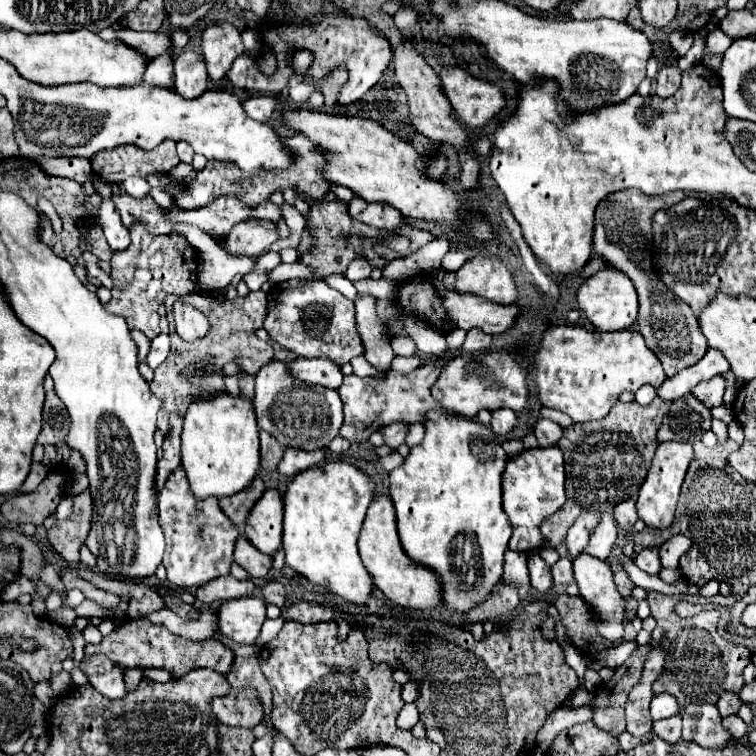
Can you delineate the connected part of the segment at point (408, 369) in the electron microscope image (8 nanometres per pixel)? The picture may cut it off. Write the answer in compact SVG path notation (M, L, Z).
M414 355L414 357L394 357L394 361L392 361L392 369L398 371L398 373L412 373L418 367L420 367L418 355Z

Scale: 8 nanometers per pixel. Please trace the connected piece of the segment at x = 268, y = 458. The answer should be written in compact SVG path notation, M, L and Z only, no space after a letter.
M260 431L260 467L262 469L276 469L284 455L284 447L266 431Z

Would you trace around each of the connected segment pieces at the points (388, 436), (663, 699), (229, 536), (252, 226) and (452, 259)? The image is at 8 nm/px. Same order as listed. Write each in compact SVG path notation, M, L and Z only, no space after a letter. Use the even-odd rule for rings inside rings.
M390 423L390 425L386 425L384 429L382 429L382 433L384 433L384 439L386 439L386 445L390 445L390 447L398 447L398 445L402 445L404 443L404 439L406 439L406 431L408 431L408 423Z
M656 695L650 703L650 715L654 721L672 717L678 713L678 703L674 703L672 695Z
M182 467L172 471L164 489L160 491L158 515L160 527L166 537L162 563L166 567L170 585L180 589L196 589L216 577L230 573L234 543L242 531L222 513L216 497L194 499L186 479L186 471Z
M246 219L232 227L226 237L226 251L232 255L246 255L258 257L260 253L268 251L268 247L278 241L278 231L274 221L264 219Z
M450 249L450 251L444 255L444 259L442 259L442 269L449 273L455 273L458 271L458 267L462 267L466 261L468 261L468 257L466 257L462 251Z

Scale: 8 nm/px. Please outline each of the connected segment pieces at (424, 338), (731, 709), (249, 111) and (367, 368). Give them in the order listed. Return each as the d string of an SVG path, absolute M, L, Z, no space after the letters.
M410 323L410 337L414 339L420 355L434 355L440 357L448 351L444 335L430 331L430 327L422 327L422 323Z
M726 691L726 693L722 695L722 699L720 699L716 705L718 705L720 715L722 715L722 717L728 717L728 715L738 713L738 709L740 709L740 705L742 705L742 699L740 699L736 693Z
M248 97L248 99L242 101L242 109L254 121L266 123L276 109L276 101L272 97Z
M360 355L360 357L354 357L354 359L350 361L350 365L354 367L354 375L358 375L358 377L368 377L368 375L380 377L380 375L382 375L382 373L378 373L362 355Z

